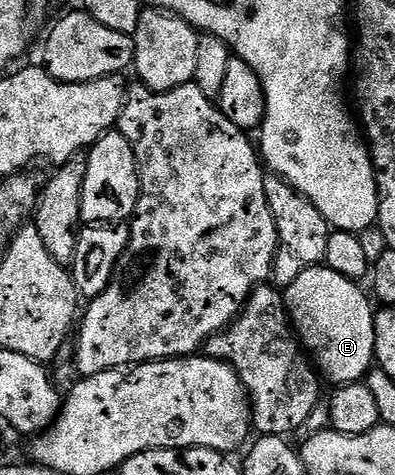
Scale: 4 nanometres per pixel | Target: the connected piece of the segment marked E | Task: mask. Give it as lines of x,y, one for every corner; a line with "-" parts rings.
326,264
313,265
300,272
300,276
284,290
286,312
290,316
295,335
307,355
320,371
323,379
331,378
334,384
361,382
375,365
374,361
374,312
371,299
357,281
345,278

